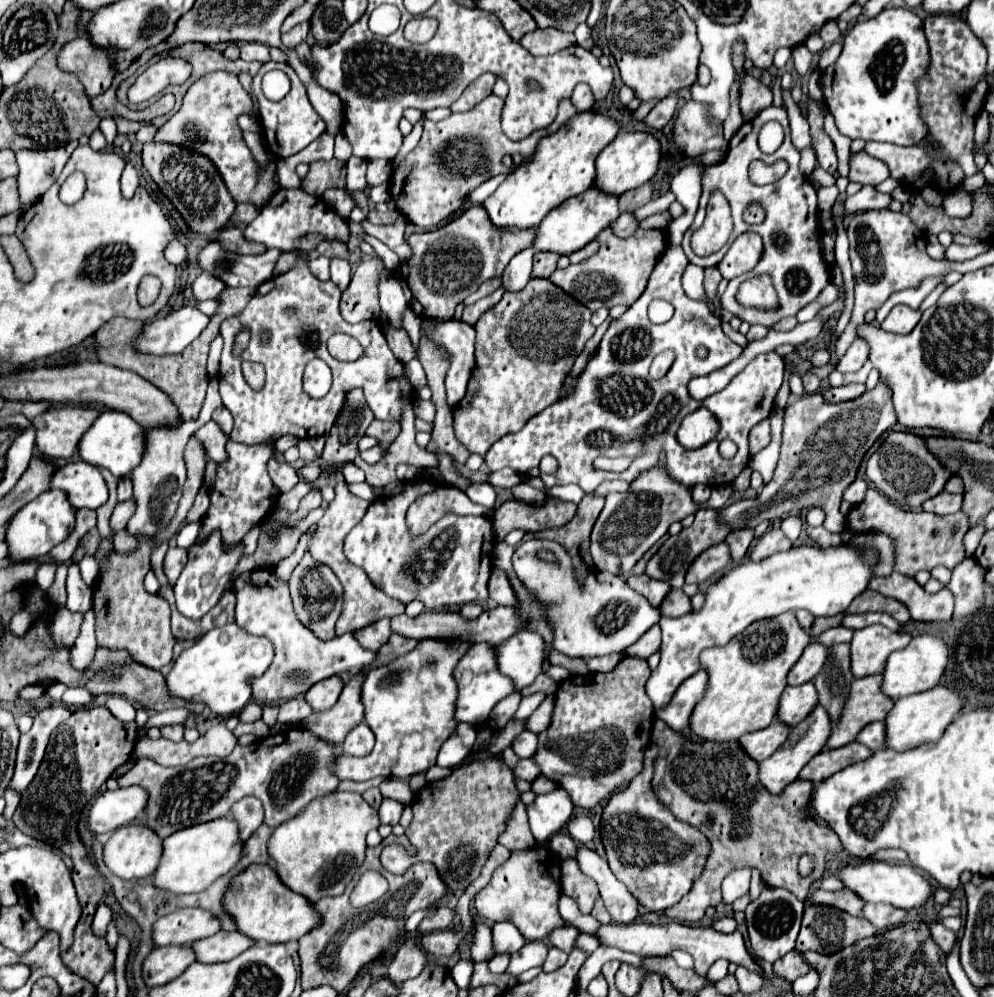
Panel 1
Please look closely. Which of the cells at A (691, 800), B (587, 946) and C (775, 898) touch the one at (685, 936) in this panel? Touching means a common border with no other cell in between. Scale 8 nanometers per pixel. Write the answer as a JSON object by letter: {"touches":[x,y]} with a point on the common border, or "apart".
{"A":{"touches":[683,922]},"B":{"touches":[599,938]},"C":{"touches":[753,954]}}

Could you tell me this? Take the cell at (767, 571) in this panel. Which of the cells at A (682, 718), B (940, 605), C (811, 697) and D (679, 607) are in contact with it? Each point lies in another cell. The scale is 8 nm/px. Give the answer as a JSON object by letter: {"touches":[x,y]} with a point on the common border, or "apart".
{"A":{"touches":[677,689]},"B":{"touches":[871,581]},"C":"apart","D":{"touches":[676,617]}}

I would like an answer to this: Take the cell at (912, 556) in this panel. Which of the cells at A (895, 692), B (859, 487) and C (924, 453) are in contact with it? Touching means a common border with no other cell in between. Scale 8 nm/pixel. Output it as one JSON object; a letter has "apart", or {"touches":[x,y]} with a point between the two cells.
{"A":"apart","B":{"touches":[864,497]},"C":{"touches":[893,501]}}

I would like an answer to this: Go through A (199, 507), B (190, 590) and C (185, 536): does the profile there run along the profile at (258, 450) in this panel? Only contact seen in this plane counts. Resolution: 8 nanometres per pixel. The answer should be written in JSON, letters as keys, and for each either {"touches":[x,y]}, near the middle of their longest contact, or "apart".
{"A":{"touches":[208,506]},"B":{"touches":[221,536]},"C":{"touches":[198,532]}}

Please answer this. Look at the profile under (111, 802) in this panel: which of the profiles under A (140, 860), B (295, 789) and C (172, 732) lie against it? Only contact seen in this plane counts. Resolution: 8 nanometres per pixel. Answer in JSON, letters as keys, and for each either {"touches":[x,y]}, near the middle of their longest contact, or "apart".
{"A":{"touches":[123,825]},"B":{"touches":[140,787]},"C":"apart"}

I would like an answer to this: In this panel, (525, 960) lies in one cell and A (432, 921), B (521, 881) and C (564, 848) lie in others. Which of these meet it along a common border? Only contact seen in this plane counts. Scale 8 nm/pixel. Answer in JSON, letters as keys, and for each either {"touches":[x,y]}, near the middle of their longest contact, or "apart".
{"A":"apart","B":{"touches":[536,940]},"C":"apart"}

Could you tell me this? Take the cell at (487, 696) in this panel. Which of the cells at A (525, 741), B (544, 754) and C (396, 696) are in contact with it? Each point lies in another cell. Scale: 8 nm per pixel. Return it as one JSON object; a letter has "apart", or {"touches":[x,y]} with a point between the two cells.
{"A":"apart","B":"apart","C":{"touches":[457,691]}}

